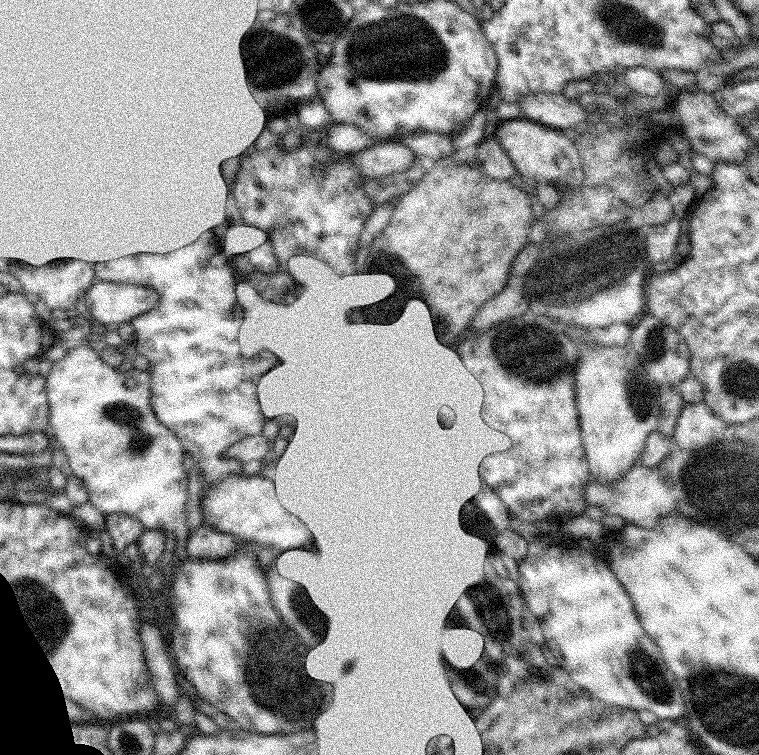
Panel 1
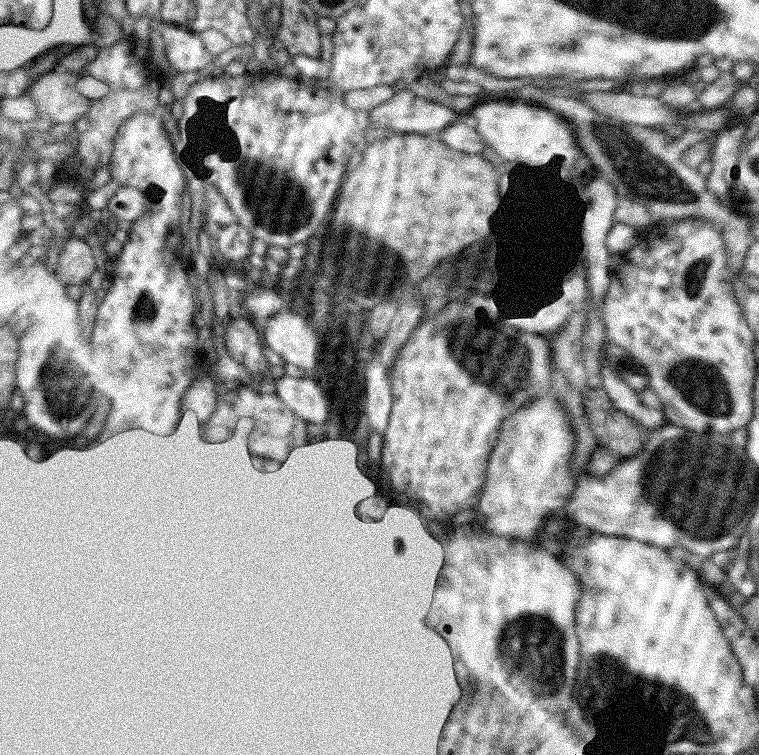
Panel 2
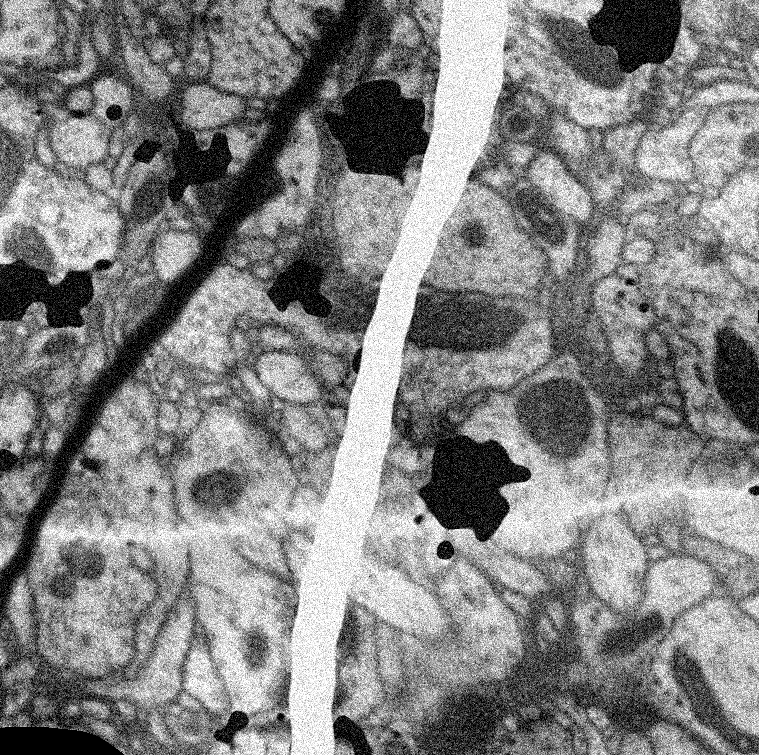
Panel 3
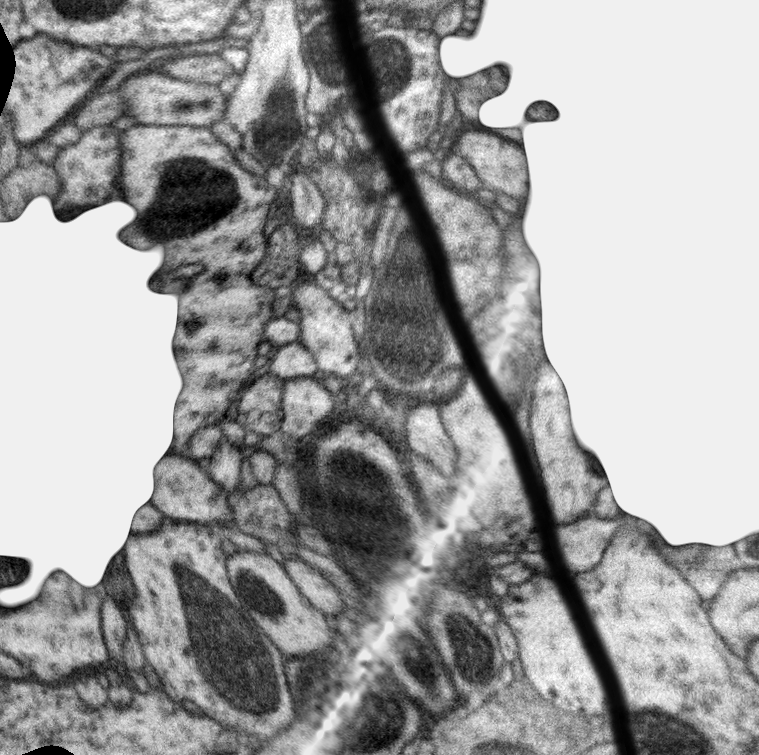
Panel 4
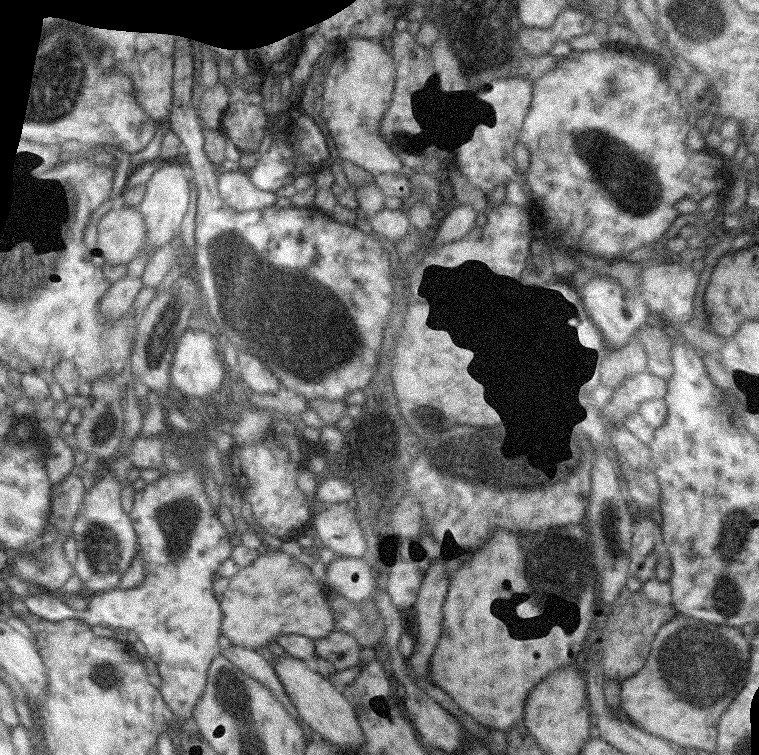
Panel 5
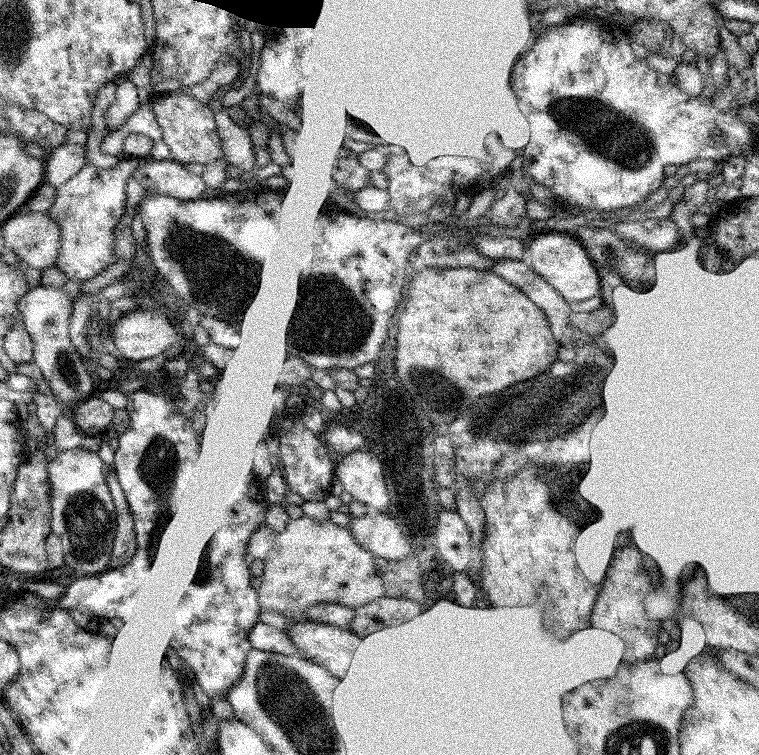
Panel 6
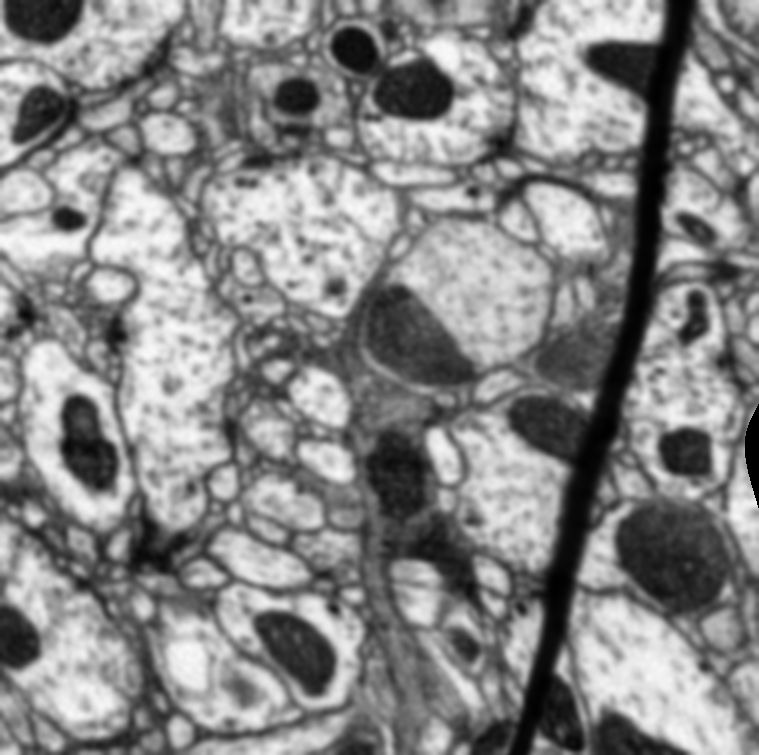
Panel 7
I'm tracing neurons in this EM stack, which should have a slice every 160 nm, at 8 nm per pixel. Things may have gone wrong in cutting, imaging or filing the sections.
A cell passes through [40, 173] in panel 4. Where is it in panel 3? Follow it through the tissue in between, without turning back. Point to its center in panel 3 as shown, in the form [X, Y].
[81, 143]

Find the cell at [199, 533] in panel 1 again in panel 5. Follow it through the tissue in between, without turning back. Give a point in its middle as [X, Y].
[247, 660]

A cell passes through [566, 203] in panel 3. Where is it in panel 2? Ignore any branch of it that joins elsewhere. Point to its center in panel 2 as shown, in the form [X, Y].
[530, 138]

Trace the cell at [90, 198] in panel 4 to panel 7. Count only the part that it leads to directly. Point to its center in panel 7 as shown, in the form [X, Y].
[46, 243]

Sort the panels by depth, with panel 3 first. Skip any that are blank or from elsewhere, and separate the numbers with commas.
3, 5, 6, 2, 7, 1, 4

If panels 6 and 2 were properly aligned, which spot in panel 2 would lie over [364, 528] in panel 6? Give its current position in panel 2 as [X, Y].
[302, 397]

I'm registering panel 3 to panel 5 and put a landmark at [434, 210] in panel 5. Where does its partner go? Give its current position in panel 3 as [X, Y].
[347, 65]

